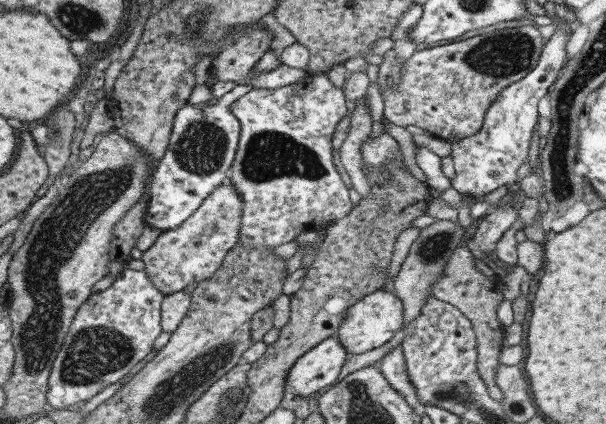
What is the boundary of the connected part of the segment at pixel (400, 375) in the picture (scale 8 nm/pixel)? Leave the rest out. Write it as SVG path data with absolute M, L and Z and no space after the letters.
M398 345L396 348L388 351L377 366L384 374L384 377L390 382L390 385L400 393L403 393L406 401L415 408L422 403L419 403L415 389L409 380L403 351L400 346Z

